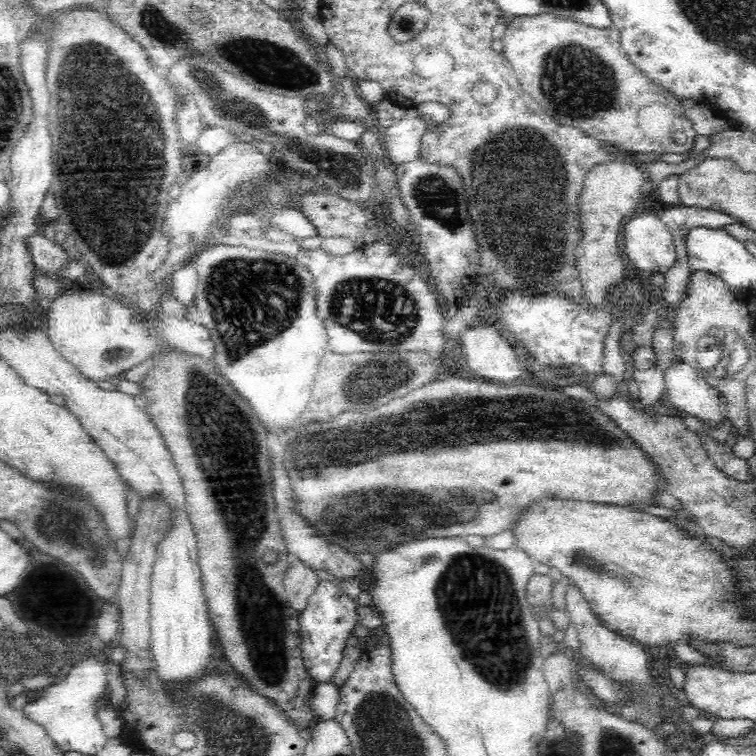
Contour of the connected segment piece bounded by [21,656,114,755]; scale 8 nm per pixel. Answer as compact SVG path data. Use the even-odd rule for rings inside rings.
M90 656L78 660L62 681L48 687L38 699L28 702L21 712L26 719L42 726L64 754L67 755L70 751L96 754L107 741L98 716L102 710L114 708L109 693L107 672L102 657Z

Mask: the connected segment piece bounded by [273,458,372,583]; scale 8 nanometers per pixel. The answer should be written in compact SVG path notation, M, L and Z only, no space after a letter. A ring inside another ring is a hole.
M274 458L273 460L273 481L276 488L274 496L276 496L277 513L279 514L283 528L283 537L285 538L285 545L287 546L290 558L300 559L314 570L326 570L330 576L340 578L340 580L350 580L352 578L363 583L368 581L368 578L372 576L372 569L364 566L357 554L348 554L348 551L345 551L342 547L320 540L320 537L316 538L312 534L314 530L310 530L306 524L300 522L300 518L290 513L290 509L288 509L290 508L290 503L286 500L288 478L286 478L286 474L282 470L282 460L280 458Z

